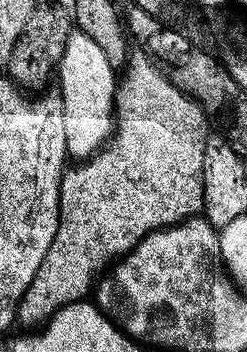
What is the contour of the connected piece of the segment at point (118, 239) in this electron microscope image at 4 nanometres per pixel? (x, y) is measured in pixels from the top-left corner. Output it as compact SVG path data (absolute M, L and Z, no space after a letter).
M144 52L130 53L128 62L119 78L115 99L115 125L112 134L109 136L109 141L96 154L73 164L77 166L70 165L61 175L59 228L55 232L55 240L51 240L51 248L47 248L47 256L43 256L43 264L39 264L39 272L35 272L35 280L31 280L31 288L27 288L23 300L17 306L17 322L20 325L33 326L29 328L44 327L57 310L62 310L63 307L69 306L73 302L88 299L102 271L114 260L120 259L130 250L135 249L148 234L153 234L156 230L163 230L166 226L175 226L179 222L184 222L186 218L200 215L204 208L204 152L210 135L211 123L209 117L205 115L204 108L195 99L187 97L182 90L175 88L171 84L171 80L167 80L165 73L156 66L148 54Z

